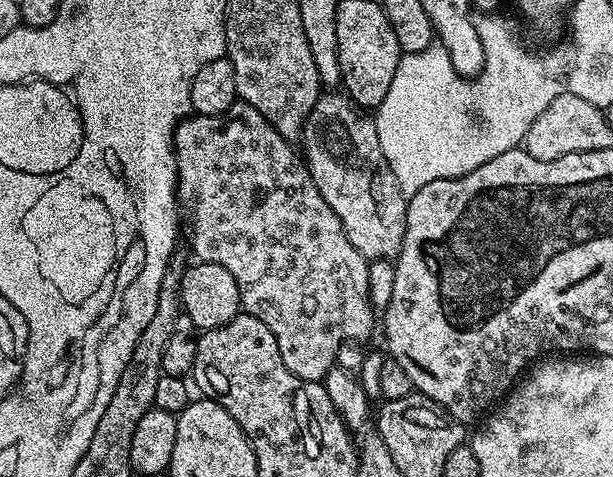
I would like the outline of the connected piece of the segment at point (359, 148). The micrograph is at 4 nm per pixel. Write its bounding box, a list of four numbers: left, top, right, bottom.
[301,95,408,262]

